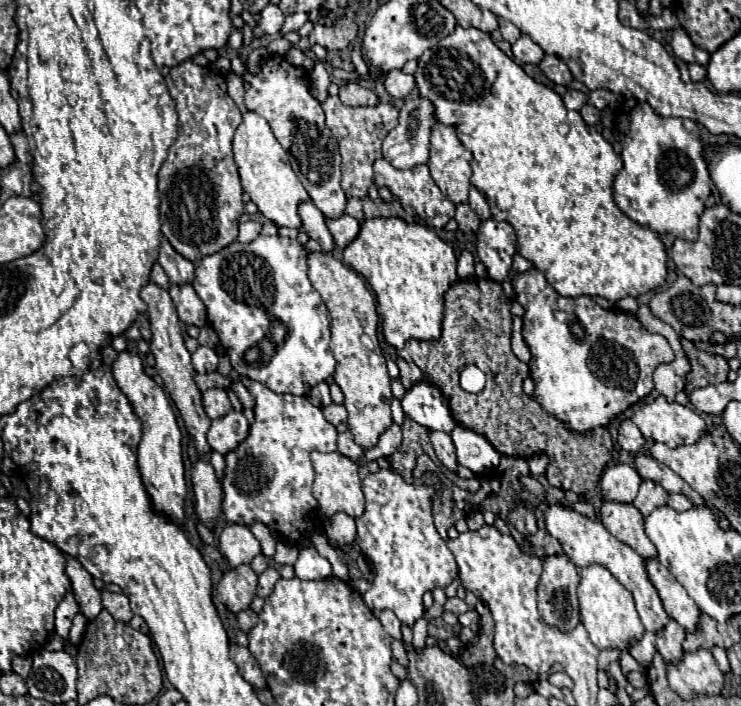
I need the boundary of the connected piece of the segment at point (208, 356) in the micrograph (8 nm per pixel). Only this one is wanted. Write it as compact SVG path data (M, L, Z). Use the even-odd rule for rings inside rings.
M199 346L191 354L191 362L197 372L215 372L217 370L217 354L207 346Z

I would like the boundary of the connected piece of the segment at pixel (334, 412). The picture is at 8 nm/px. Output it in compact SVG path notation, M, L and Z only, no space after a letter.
M329 404L323 408L323 414L325 414L325 420L329 420L333 426L347 422L347 410L343 404Z

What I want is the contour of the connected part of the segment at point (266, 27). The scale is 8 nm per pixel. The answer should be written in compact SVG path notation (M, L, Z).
M269 4L263 8L261 12L261 20L259 20L259 28L263 30L263 34L269 34L269 36L275 36L281 32L281 26L283 26L283 12L279 10L279 6L275 4Z

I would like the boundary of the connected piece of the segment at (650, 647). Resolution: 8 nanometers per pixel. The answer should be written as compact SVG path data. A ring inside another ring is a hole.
M647 632L635 646L629 648L629 654L643 666L649 666L651 660L653 660L653 654L655 654L655 636L651 632Z

